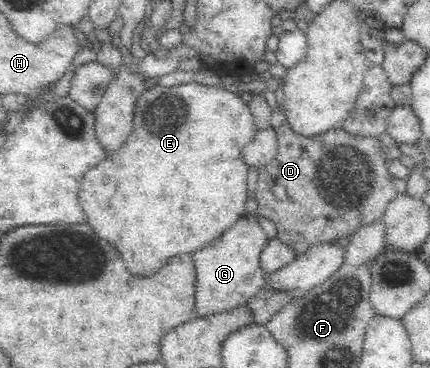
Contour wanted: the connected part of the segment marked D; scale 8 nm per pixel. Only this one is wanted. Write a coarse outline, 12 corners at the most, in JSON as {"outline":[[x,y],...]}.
{"outline":[[275,128],[257,212],[296,253],[398,194],[378,137]]}

